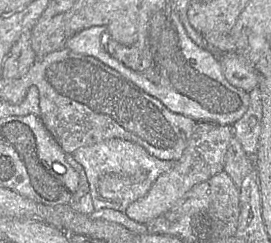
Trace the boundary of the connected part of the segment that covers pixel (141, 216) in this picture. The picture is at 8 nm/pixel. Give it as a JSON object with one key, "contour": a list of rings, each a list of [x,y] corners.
{"contour":[[[197,122],[181,158],[174,167],[161,174],[148,193],[131,203],[124,213],[131,219],[146,224],[168,212],[190,189],[224,170],[227,150],[233,136],[235,134],[232,125]]]}

